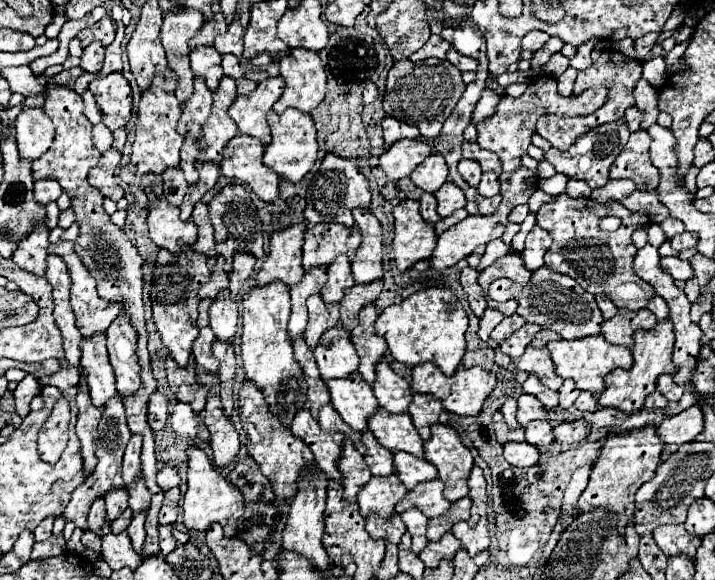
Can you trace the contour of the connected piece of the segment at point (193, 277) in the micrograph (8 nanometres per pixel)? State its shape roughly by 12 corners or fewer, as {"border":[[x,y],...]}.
{"border":[[158,253],[150,299],[172,359],[198,337],[202,253]]}

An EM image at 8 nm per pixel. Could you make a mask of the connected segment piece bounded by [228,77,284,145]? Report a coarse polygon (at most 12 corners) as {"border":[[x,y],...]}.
{"border":[[284,79],[262,81],[238,95],[228,115],[244,135],[268,145],[266,115],[284,91]]}

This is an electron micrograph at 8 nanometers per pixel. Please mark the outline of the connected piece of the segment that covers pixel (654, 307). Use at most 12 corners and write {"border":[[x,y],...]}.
{"border":[[654,297],[648,309],[658,321],[669,317],[669,309],[662,297]]}

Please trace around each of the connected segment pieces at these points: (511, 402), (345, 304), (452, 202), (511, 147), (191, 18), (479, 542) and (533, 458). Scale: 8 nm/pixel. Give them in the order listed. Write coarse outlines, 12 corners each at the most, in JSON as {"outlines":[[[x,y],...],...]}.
{"outlines":[[[512,397],[500,407],[506,425],[520,429],[516,421],[516,399]],[[382,281],[354,285],[340,301],[346,331],[358,325],[358,311],[374,303]],[[450,181],[434,193],[440,217],[466,205],[464,193]],[[532,77],[480,123],[478,145],[506,173],[522,167],[540,115],[588,115],[604,87],[562,97],[556,79]],[[200,11],[164,15],[160,39],[178,75],[176,99],[194,91],[190,39],[202,29]],[[486,517],[476,527],[460,521],[452,533],[474,557],[490,547]],[[506,443],[504,457],[514,467],[532,467],[540,453],[534,445]]]}

